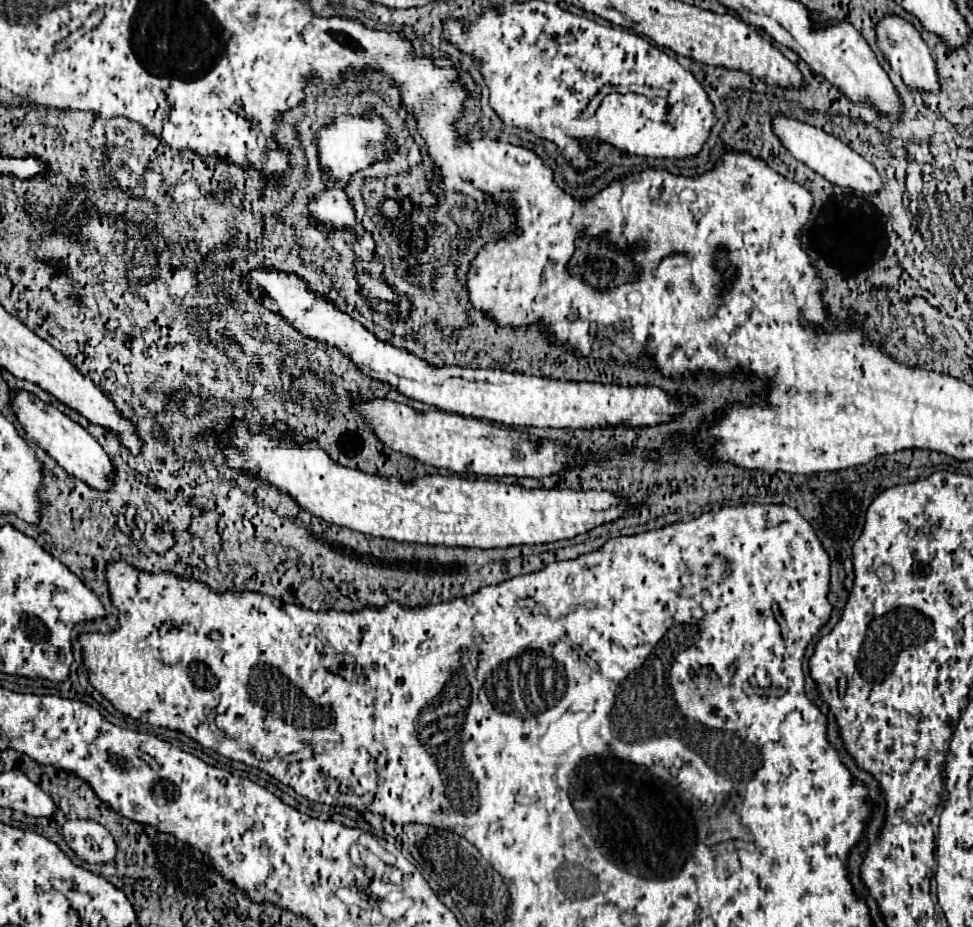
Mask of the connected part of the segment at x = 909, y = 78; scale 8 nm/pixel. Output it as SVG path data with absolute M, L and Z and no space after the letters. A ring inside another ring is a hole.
M885 16L877 24L877 44L881 46L881 52L889 60L893 72L897 72L909 88L929 92L929 94L939 94L941 92L935 60L931 58L931 52L929 52L927 44L923 42L921 34L907 20L903 20L899 16Z

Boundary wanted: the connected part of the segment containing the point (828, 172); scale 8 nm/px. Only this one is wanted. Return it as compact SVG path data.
M783 116L773 120L773 132L779 136L783 146L803 164L807 164L811 170L815 170L825 180L833 182L835 186L849 188L857 194L879 194L883 190L883 182L875 170L873 164L863 160L857 152L853 152L847 144L843 144L839 138L825 134L823 130L817 130L813 126L807 126L797 120L787 120Z

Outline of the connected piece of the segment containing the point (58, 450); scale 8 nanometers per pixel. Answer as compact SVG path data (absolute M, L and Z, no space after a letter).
M19 392L13 398L13 408L15 408L17 420L23 424L27 436L37 446L41 446L53 460L57 460L57 464L67 474L83 480L93 490L99 490L99 492L113 490L113 486L115 486L115 482L113 482L115 466L113 466L111 458L107 456L107 452L99 446L99 442L83 426L79 426L69 416L65 416L63 412L59 412L51 404L41 402L35 394L29 394L29 392Z

